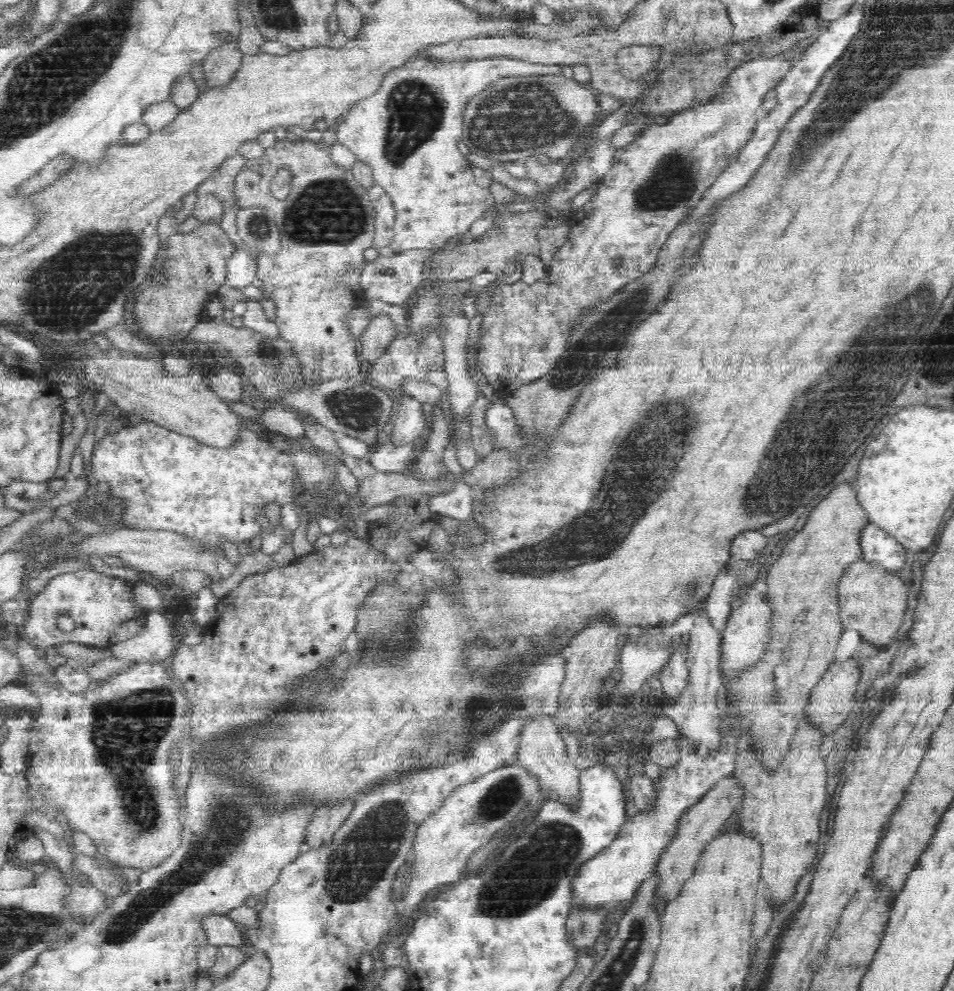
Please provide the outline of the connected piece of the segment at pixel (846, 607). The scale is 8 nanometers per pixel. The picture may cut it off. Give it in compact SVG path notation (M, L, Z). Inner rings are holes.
M862 558L848 565L842 576L839 576L839 582L836 593L842 628L856 630L860 638L868 644L874 646L890 644L904 624L904 614L908 608L908 586L896 573Z

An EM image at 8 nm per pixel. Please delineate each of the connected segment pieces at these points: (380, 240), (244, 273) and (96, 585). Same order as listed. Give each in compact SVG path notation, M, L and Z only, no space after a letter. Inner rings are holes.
M372 186L367 194L376 215L374 218L374 247L389 246L394 238L393 227L396 220L396 211L392 206L392 201L380 186Z
M236 249L228 260L228 269L222 287L233 288L241 292L244 288L252 286L258 280L257 266L257 262L254 262L248 251Z
M93 570L68 572L54 576L42 592L37 592L27 600L28 622L26 632L32 644L41 646L48 652L60 643L73 642L95 648L109 650L120 642L126 642L146 628L148 610L136 602L134 587L124 578L109 577ZM59 614L68 614L74 620L74 629L66 633L56 626Z

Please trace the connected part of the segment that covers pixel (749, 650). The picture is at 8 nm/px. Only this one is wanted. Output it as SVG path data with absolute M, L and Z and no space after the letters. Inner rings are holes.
M752 585L748 586L742 604L730 614L727 626L723 631L724 642L721 647L721 664L724 679L732 680L732 676L736 674L734 668L743 667L756 660L756 656L761 653L761 648L767 641L767 630L762 630L762 628L767 628L768 625L769 614L767 614L767 608L763 604L761 593L758 593Z

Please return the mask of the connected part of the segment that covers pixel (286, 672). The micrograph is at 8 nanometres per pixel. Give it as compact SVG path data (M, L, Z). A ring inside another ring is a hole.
M356 536L346 544L331 544L323 550L296 559L287 566L255 571L236 588L219 599L216 613L203 630L201 642L185 647L179 643L171 665L168 665L192 708L194 734L206 734L206 730L220 730L222 726L234 726L234 722L250 722L262 718L278 696L286 700L290 683L303 674L313 671L322 661L327 661L344 642L357 625L356 610L365 601L366 595L375 591L378 582L394 580L397 566L383 556L376 556L366 539Z

